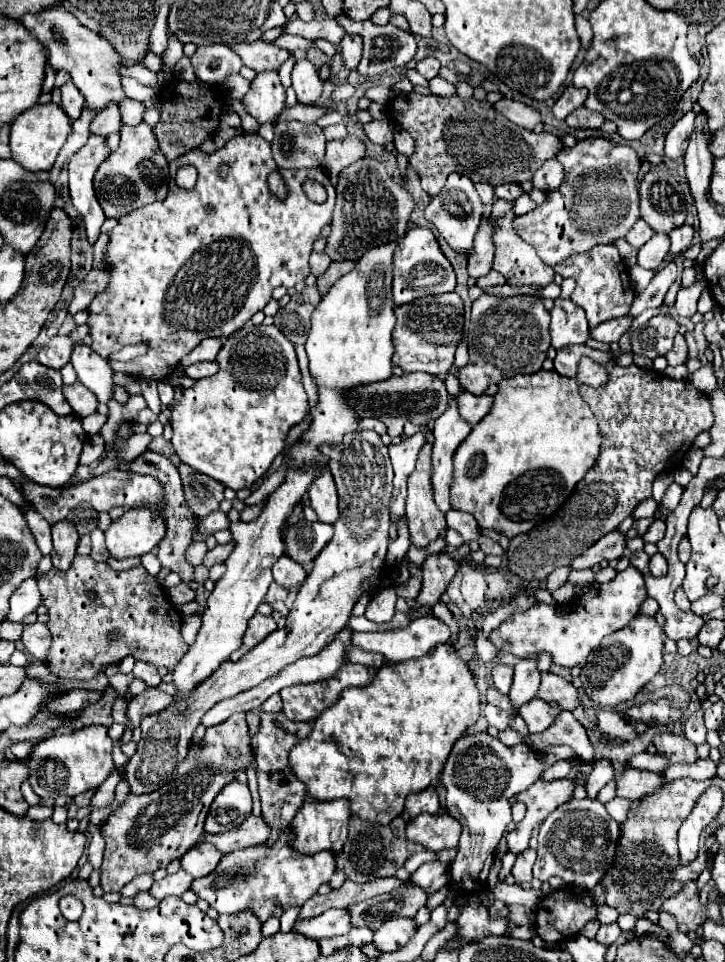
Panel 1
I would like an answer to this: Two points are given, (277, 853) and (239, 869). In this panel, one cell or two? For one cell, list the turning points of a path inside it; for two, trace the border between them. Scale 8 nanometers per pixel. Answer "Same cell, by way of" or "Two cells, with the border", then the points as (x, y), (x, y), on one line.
Same cell, by way of (253, 872)

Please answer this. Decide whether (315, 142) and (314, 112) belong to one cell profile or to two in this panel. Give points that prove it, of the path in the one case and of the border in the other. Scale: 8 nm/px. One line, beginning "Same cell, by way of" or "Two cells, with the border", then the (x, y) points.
Two cells, with the border (275, 123), (294, 120), (310, 124), (316, 123)

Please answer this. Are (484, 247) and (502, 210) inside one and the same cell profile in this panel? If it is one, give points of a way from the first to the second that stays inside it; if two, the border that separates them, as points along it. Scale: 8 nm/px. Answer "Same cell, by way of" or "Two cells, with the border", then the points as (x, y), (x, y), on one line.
Two cells, with the border (488, 214), (490, 218), (496, 223), (495, 236), (493, 237), (496, 249), (492, 269)

